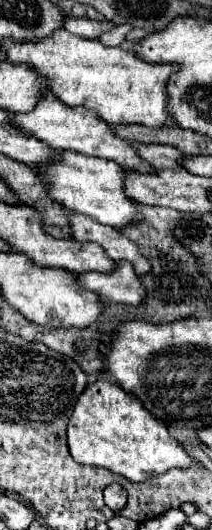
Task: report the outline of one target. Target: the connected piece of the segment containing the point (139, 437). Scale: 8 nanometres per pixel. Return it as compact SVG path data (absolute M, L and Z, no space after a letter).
M107 379L91 383L79 395L69 419L67 439L69 451L77 463L105 467L131 481L151 479L173 467L187 469L191 465L191 457L183 445L169 435L167 425L157 421L135 395Z

